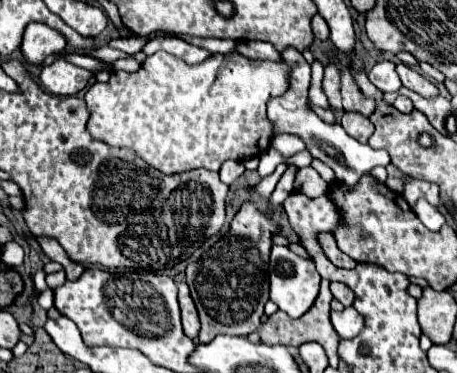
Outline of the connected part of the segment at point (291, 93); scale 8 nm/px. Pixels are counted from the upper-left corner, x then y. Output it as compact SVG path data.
M288 46L282 50L282 60L288 62L290 66L290 88L286 94L280 98L272 98L268 102L268 118L274 122L274 134L298 134L304 142L306 148L314 158L320 158L326 166L330 166L336 174L336 180L340 180L346 186L356 186L362 176L370 174L374 166L386 166L391 162L390 156L386 150L374 150L368 144L362 144L348 136L340 124L330 126L322 122L310 108L308 108L308 86L310 86L310 64L306 58L294 50L294 46Z

